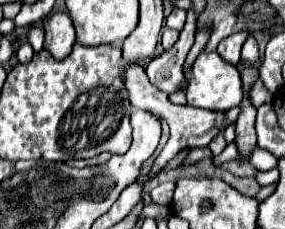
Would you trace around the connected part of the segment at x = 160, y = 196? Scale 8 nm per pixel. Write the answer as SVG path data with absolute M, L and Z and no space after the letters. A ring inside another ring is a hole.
M164 182L160 186L156 186L154 190L150 192L152 202L156 204L170 204L170 198L172 198L172 192L174 192L174 182Z

